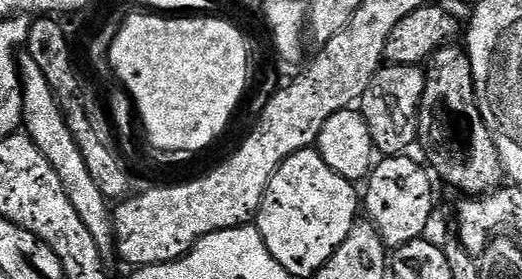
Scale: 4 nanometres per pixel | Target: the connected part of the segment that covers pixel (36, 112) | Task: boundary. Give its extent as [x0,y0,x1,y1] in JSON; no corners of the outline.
[19,54,115,257]

